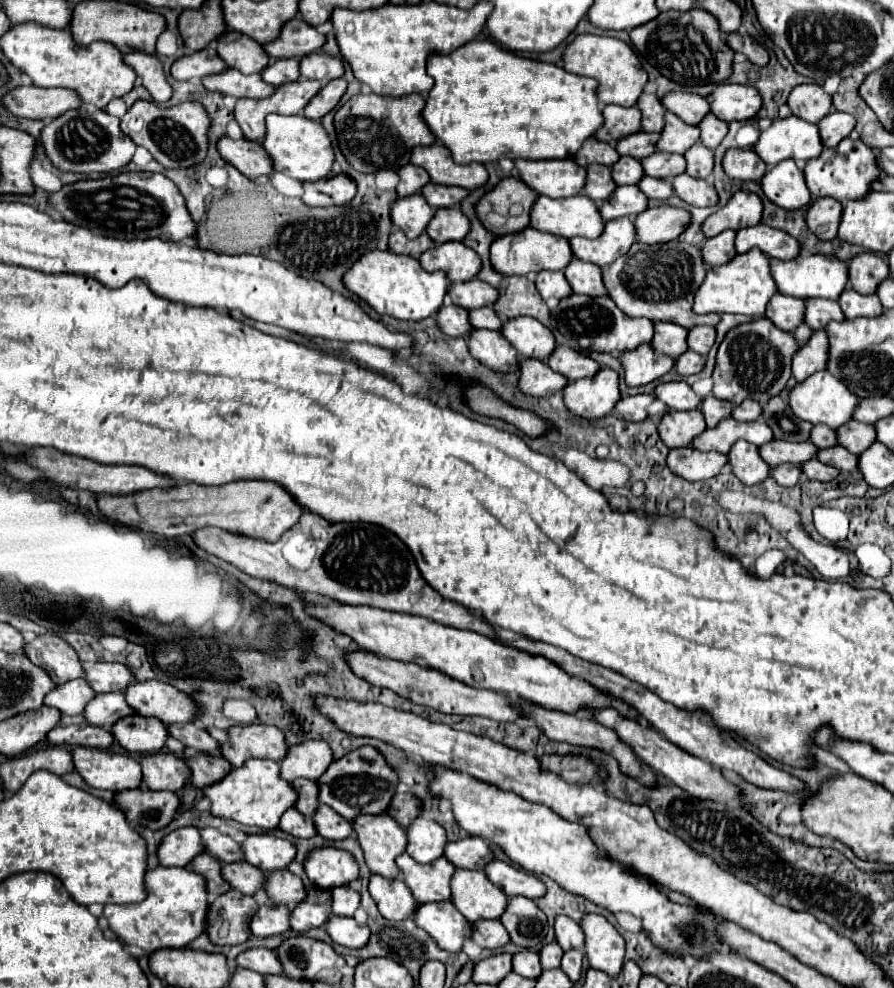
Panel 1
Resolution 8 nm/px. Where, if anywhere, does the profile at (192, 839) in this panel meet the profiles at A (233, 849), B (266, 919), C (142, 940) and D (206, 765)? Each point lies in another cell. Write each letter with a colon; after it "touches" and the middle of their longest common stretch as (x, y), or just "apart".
A: touches (202, 840)
B: apart
C: touches (174, 866)
D: apart

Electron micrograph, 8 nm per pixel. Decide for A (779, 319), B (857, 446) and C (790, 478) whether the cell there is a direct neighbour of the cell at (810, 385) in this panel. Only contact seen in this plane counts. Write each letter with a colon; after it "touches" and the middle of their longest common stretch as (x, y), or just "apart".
A: apart
B: touches (845, 424)
C: apart

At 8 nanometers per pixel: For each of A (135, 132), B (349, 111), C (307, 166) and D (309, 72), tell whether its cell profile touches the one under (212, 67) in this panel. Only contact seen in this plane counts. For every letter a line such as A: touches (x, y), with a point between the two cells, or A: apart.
A: apart
B: apart
C: apart
D: apart

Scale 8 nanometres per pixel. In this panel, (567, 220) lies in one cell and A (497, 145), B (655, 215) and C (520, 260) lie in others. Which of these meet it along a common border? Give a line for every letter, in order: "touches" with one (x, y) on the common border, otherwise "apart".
A: apart
B: apart
C: touches (549, 233)

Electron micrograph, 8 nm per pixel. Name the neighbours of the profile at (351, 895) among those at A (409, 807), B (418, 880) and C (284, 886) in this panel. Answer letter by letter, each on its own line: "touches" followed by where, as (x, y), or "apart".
A: apart
B: apart
C: apart

